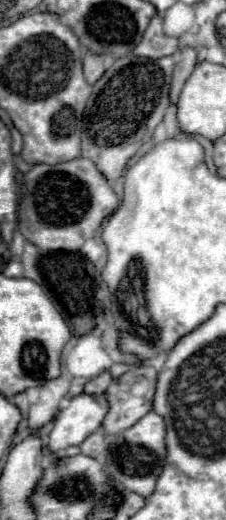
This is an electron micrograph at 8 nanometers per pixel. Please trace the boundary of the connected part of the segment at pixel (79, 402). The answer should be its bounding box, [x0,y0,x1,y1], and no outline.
[47,394,109,454]

